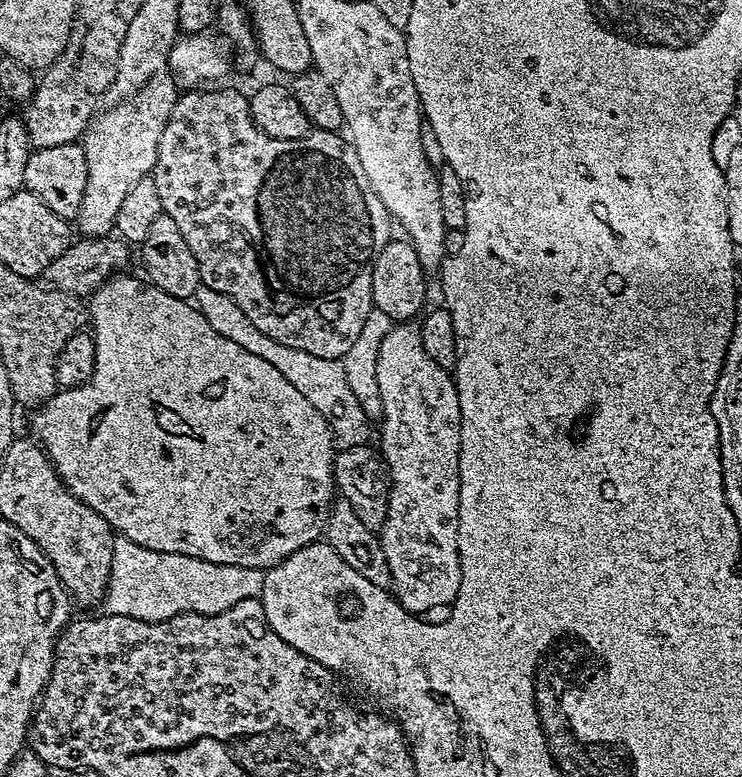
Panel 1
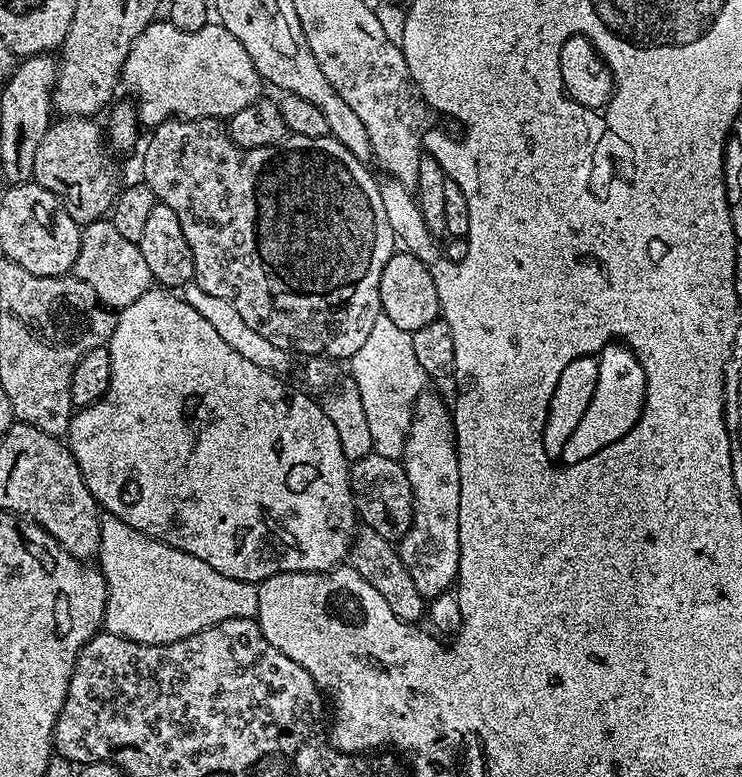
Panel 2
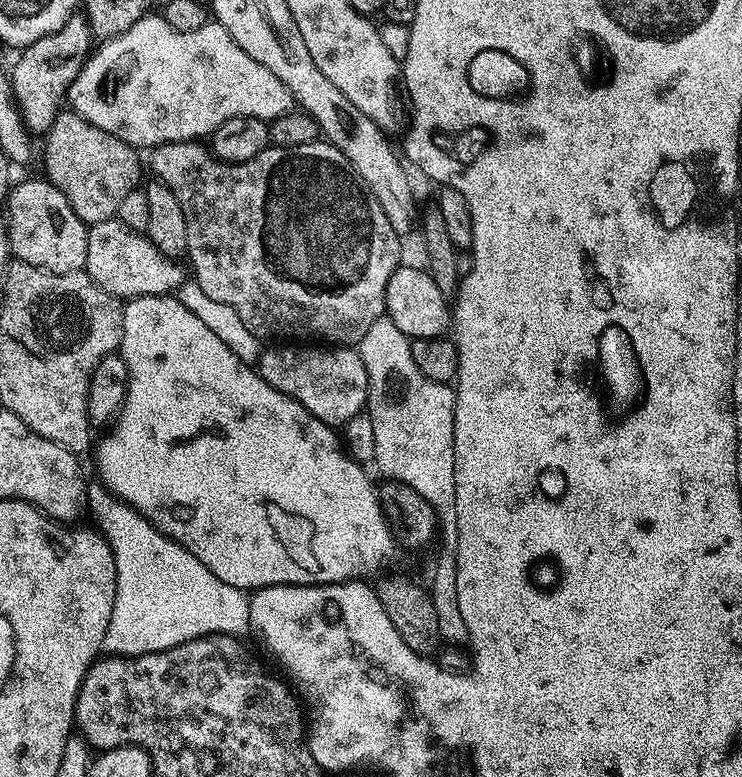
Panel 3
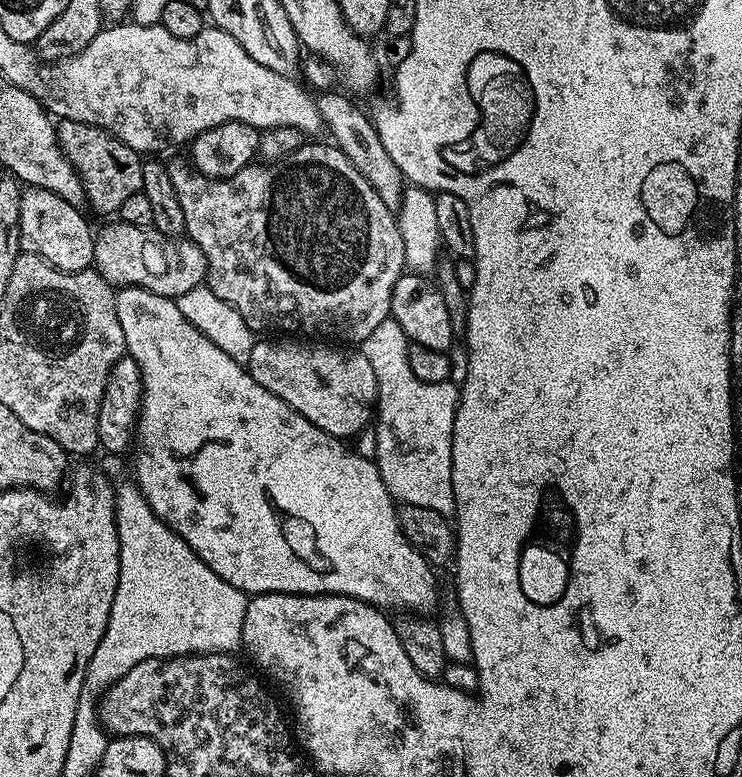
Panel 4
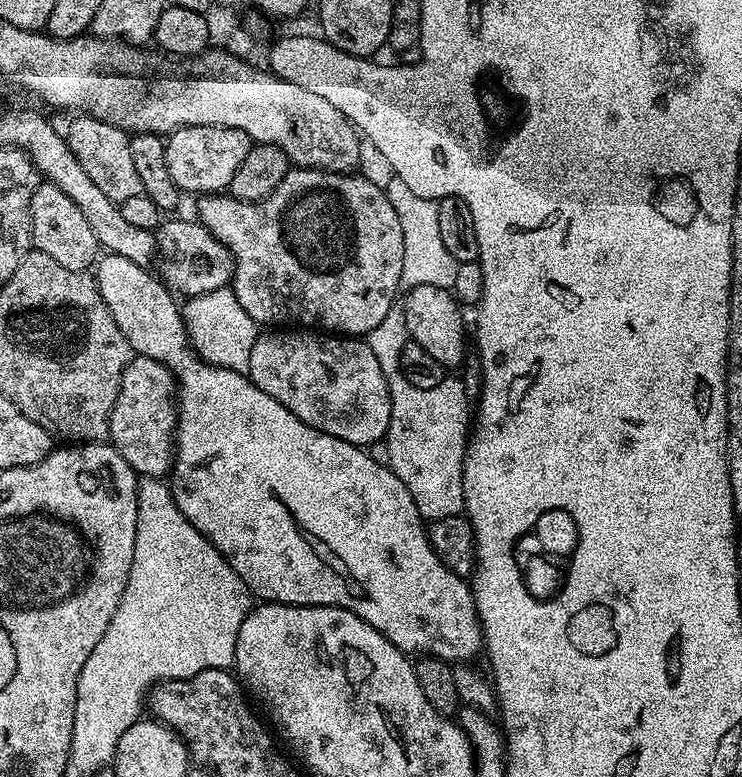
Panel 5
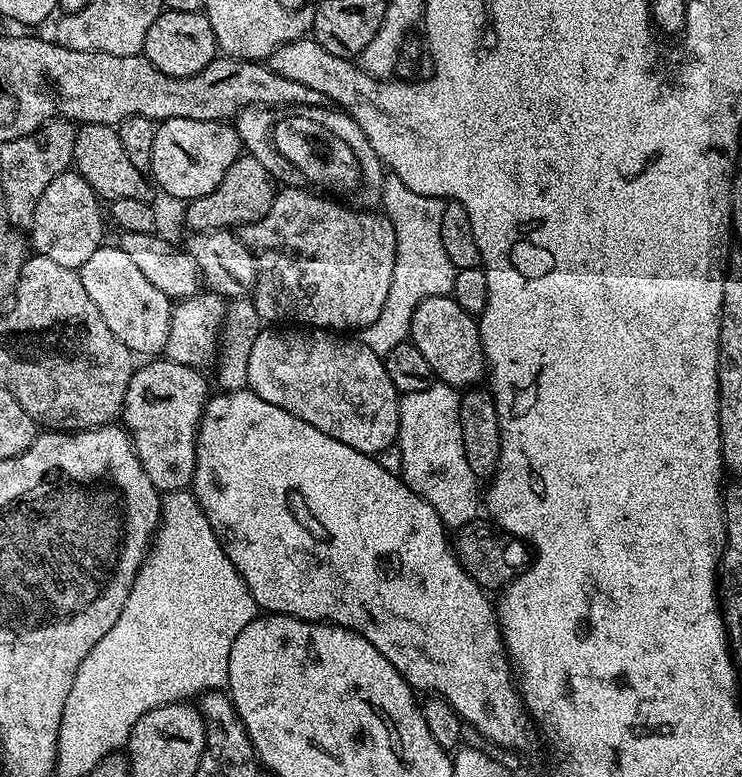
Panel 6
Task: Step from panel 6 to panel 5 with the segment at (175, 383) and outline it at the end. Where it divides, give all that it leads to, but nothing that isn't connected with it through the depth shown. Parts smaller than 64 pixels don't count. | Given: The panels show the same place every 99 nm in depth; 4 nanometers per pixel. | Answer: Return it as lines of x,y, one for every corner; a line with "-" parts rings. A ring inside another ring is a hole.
133,355
126,370
122,370
118,398
114,398
114,410
110,410
108,440
126,458
137,477
164,478
172,470
175,438
176,402
171,370
154,362
154,358

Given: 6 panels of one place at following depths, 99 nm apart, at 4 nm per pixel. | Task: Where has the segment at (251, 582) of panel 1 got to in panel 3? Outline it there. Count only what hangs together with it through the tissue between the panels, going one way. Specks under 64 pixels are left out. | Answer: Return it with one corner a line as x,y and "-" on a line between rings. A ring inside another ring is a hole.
89,483
87,511
92,512
95,531
103,536
114,554
116,567
116,593
114,610
110,614
110,626
106,626
104,648
117,656
141,656
151,652
161,652
179,644
190,642
199,636
223,634
225,636
243,637
249,631
250,596
245,589
226,586
222,578
214,578
190,550
175,544
168,536
153,526
142,514
138,514
128,504
117,500
103,484

